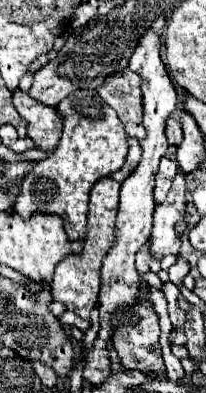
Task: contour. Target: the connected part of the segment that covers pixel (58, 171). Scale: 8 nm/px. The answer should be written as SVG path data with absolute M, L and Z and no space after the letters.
M76 90L66 96L58 106L62 116L62 138L54 154L24 176L22 192L16 200L16 212L30 218L34 212L58 214L64 220L66 234L72 240L86 236L86 214L88 214L88 194L92 186L110 174L114 174L126 160L128 134L124 132L122 120L116 112L100 100L96 90Z

